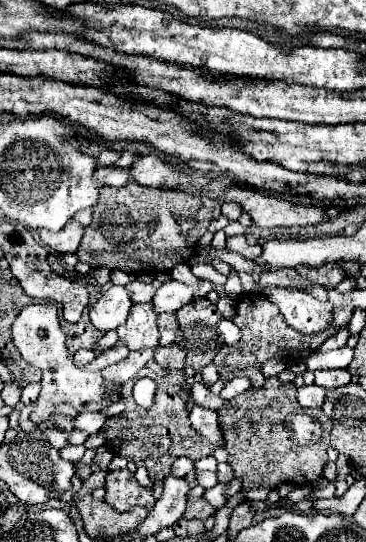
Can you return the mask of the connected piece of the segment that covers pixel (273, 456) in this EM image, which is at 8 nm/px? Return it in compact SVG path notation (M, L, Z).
M268 378L262 388L242 392L230 402L224 402L216 412L230 452L226 462L234 470L234 478L242 480L244 490L276 488L282 482L314 484L322 478L322 470L328 462L328 446L298 444L294 440L294 434L284 424L284 418L288 414L302 414L294 384L284 384L278 378Z

